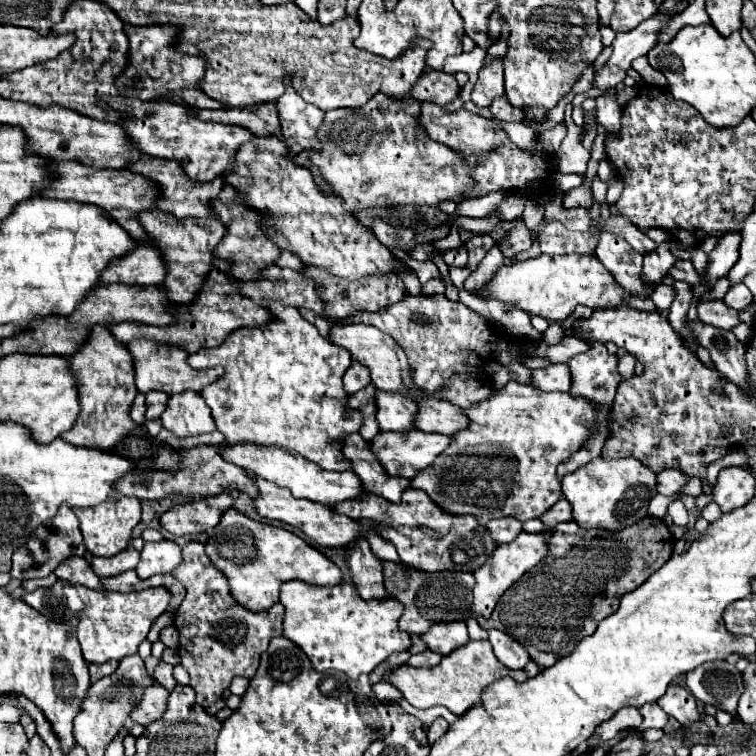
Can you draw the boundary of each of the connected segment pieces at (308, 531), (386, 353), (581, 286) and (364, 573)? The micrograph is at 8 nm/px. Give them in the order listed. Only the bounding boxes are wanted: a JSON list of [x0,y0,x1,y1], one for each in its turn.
[[253,477,371,547],[329,323,415,393],[481,253,633,321],[347,537,389,599]]

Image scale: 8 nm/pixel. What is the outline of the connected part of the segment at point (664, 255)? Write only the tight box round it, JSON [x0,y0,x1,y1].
[643,243,677,283]

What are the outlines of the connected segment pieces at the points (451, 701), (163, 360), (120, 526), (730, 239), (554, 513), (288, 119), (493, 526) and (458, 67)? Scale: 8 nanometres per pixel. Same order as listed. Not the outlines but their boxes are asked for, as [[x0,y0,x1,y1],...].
[[389,641,527,717],[125,339,219,395],[73,491,141,557],[703,229,741,283],[541,499,571,527],[277,85,325,149],[485,517,521,545],[445,47,487,83]]

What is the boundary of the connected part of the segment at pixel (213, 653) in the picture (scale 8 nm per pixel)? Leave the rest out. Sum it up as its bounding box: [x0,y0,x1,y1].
[173,541,285,707]

